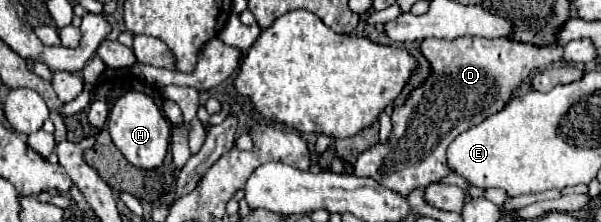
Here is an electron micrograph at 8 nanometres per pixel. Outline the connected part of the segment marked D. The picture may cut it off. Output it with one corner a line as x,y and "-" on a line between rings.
460,36
458,40
442,40
442,38
426,38
420,46
422,54
432,64
432,76
426,80
424,86
412,92
408,102
394,110
392,114
392,134
388,144
376,144
362,152
354,164
356,176
374,178
378,184
398,192
400,196
408,196
408,192
416,186
428,186
438,182
442,176
450,174
446,164
446,148
450,142
464,130
474,124
480,124
486,116
502,110
510,100
514,88
518,88
532,70
544,68
550,64
562,62
564,48
550,46
550,48
536,48
530,44
518,44
508,38
480,38
480,36

